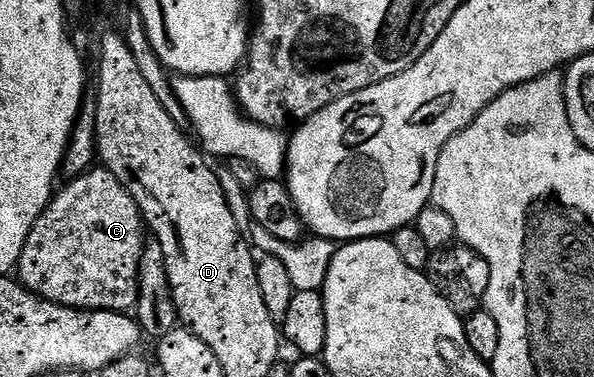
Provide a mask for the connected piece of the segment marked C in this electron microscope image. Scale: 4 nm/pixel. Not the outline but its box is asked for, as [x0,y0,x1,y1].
[16,169,148,312]

